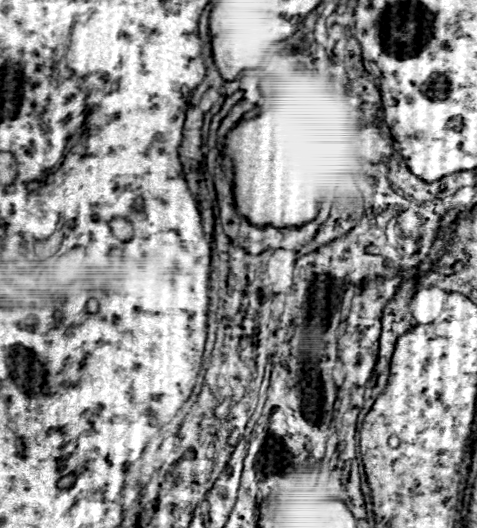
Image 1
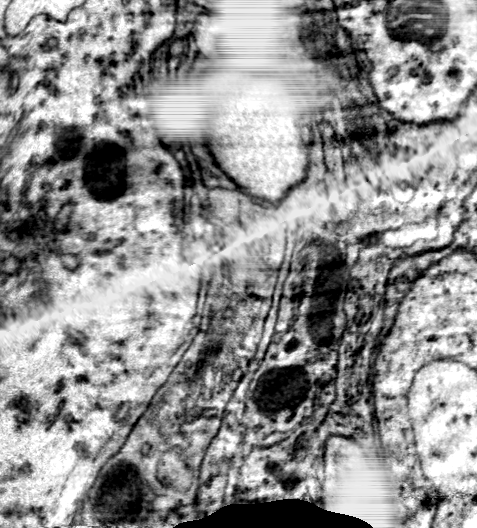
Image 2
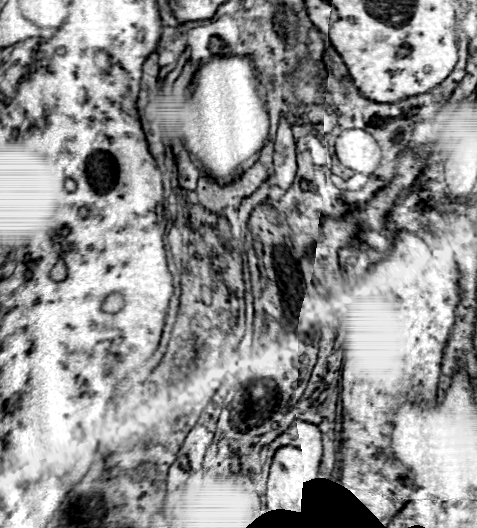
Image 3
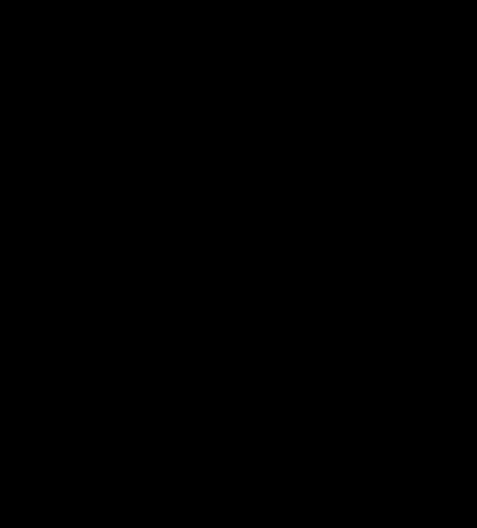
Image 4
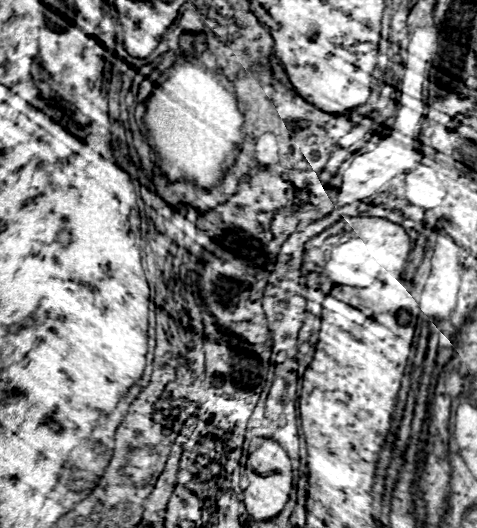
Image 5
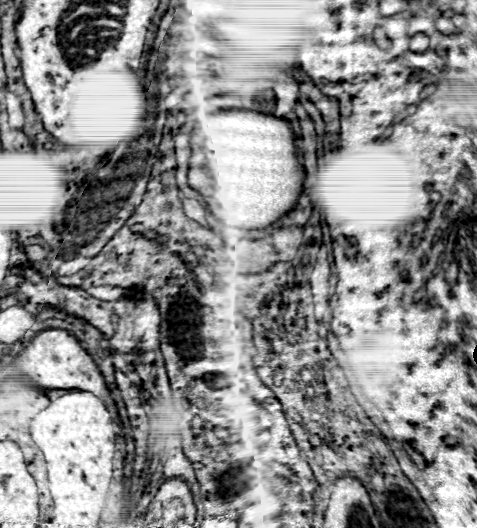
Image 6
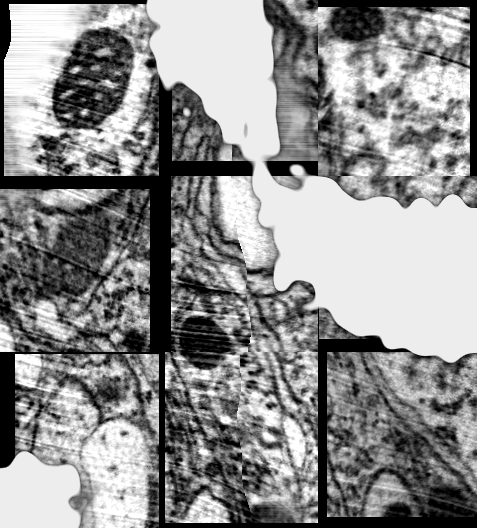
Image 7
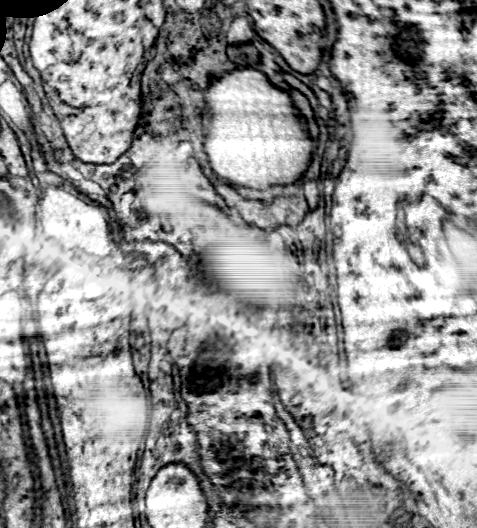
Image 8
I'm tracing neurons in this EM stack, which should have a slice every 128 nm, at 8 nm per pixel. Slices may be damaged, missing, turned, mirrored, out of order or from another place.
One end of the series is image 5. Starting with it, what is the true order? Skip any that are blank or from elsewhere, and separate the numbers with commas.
5, 8, 1, 3, 2, 6, 7

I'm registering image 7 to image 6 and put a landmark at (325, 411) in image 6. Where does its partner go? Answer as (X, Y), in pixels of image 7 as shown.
(357, 425)

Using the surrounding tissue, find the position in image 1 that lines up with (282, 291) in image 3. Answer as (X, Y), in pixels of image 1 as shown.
(312, 332)

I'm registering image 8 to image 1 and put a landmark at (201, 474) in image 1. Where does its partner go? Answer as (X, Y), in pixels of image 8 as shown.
(330, 447)

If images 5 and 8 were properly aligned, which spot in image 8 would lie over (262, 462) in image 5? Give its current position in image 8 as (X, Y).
(180, 474)

